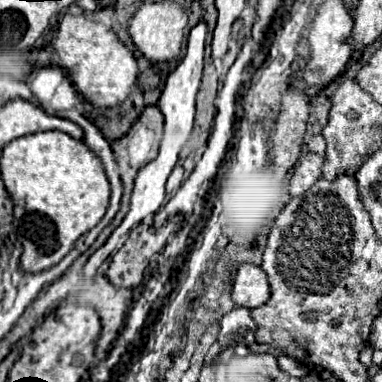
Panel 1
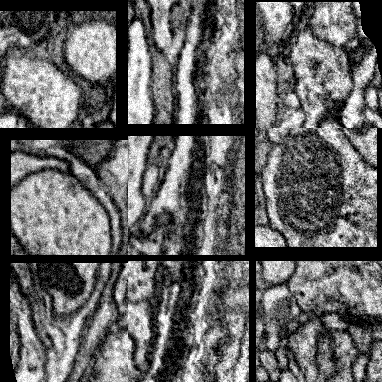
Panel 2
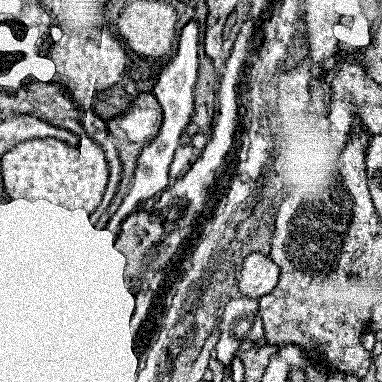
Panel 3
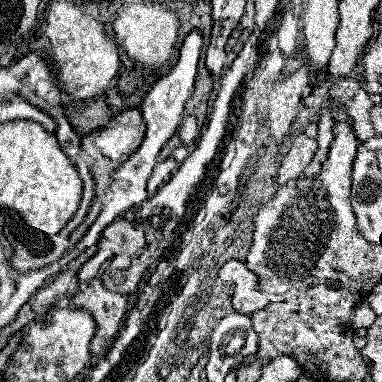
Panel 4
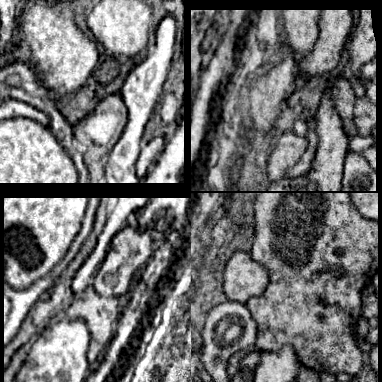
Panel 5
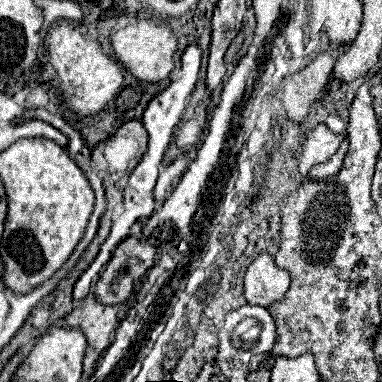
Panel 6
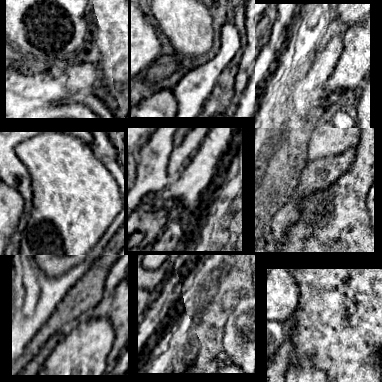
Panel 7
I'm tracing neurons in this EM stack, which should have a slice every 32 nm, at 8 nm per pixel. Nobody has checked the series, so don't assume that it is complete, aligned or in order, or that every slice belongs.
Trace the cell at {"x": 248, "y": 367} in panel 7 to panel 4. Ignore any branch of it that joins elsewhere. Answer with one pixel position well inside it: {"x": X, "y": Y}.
{"x": 231, "y": 342}

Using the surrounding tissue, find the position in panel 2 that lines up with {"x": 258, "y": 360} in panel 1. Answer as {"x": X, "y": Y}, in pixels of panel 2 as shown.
{"x": 308, "y": 325}

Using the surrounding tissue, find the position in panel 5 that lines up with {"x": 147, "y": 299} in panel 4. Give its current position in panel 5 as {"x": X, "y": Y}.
{"x": 139, "y": 297}

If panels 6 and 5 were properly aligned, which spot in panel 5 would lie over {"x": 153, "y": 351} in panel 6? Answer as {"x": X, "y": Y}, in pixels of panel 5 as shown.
{"x": 144, "y": 359}

